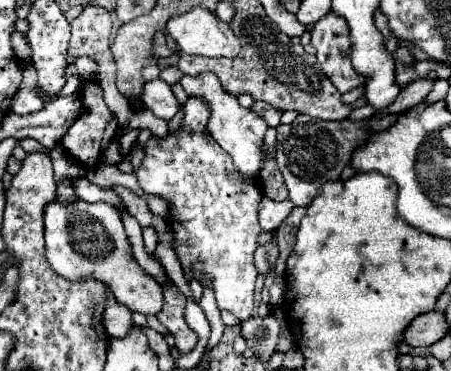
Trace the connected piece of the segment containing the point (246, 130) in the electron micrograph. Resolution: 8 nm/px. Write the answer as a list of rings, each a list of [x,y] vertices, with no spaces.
[[[200,73],[200,75],[196,75],[196,77],[184,75],[184,77],[180,79],[180,85],[184,87],[184,91],[186,91],[188,95],[206,99],[206,103],[208,103],[210,109],[212,109],[212,117],[210,117],[210,121],[208,121],[208,131],[210,131],[210,135],[212,135],[214,141],[234,159],[234,165],[238,167],[240,173],[258,179],[258,175],[260,175],[260,171],[262,171],[262,163],[264,163],[262,139],[264,139],[266,129],[268,129],[266,121],[264,121],[262,117],[258,117],[256,113],[252,113],[250,109],[244,109],[244,107],[236,101],[234,95],[226,93],[214,73]]]

